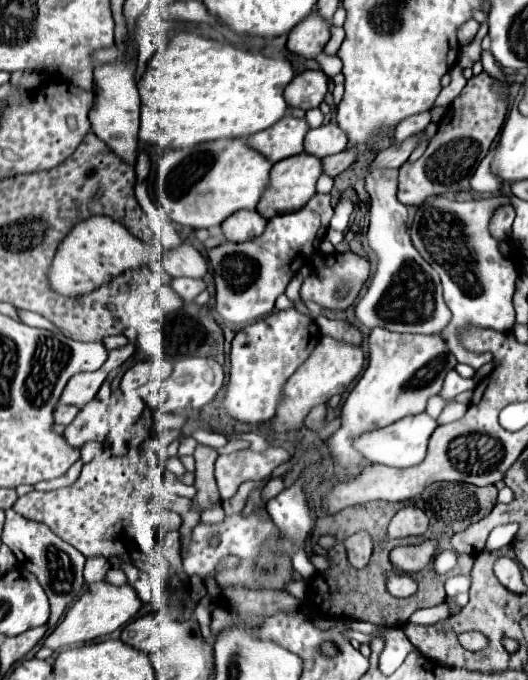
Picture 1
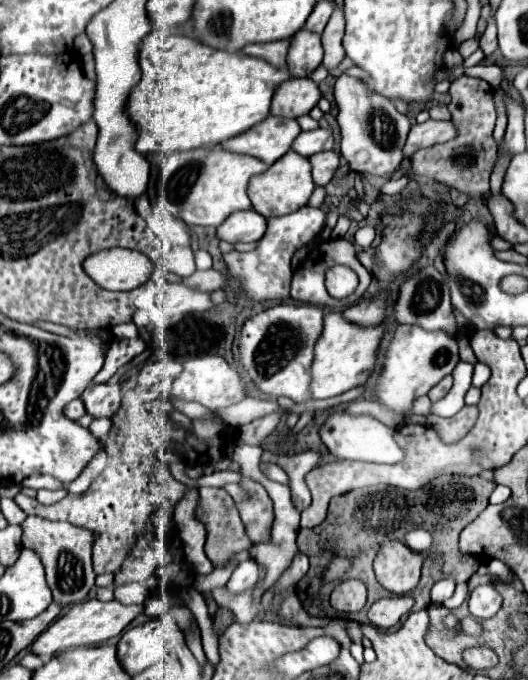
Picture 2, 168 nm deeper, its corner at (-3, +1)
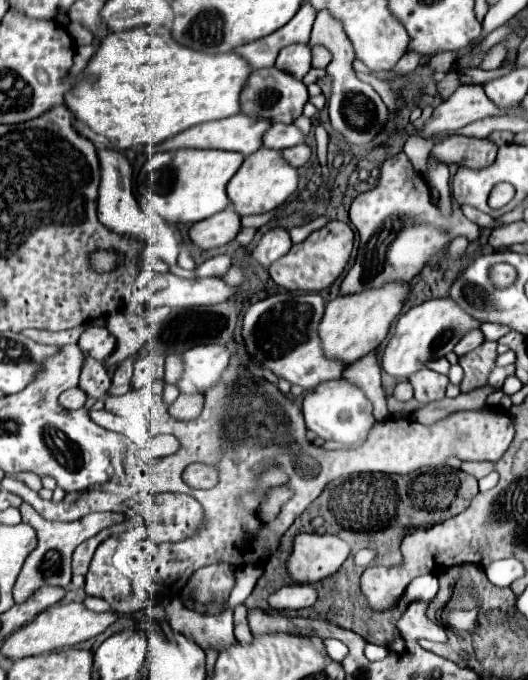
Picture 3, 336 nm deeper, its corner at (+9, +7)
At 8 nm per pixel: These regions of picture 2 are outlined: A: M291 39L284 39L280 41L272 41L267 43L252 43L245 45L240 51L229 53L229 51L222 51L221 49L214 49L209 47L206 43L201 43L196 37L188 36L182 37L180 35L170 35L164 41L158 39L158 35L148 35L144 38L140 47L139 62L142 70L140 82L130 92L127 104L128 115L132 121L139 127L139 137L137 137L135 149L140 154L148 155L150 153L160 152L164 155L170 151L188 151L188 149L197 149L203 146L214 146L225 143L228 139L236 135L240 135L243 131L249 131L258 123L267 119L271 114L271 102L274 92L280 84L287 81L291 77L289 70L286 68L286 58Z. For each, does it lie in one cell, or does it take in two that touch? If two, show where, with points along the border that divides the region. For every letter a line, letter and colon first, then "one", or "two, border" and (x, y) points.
A: two, border (241, 49), (244, 53), (263, 58), (274, 66), (285, 67)

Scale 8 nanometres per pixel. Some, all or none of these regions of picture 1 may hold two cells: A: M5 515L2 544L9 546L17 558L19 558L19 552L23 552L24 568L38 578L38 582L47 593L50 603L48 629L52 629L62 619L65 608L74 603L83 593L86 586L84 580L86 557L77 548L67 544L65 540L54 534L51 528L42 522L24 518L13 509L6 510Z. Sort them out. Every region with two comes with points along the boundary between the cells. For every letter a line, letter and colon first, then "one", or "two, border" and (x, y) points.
A: one

